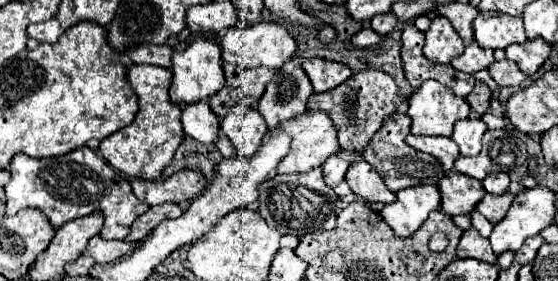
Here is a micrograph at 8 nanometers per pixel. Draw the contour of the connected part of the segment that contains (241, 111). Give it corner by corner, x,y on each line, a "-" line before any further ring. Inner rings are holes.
238,104
230,110
230,114
226,114
226,118
220,120
220,130
230,138
238,154
252,156
260,148
268,126
256,108

